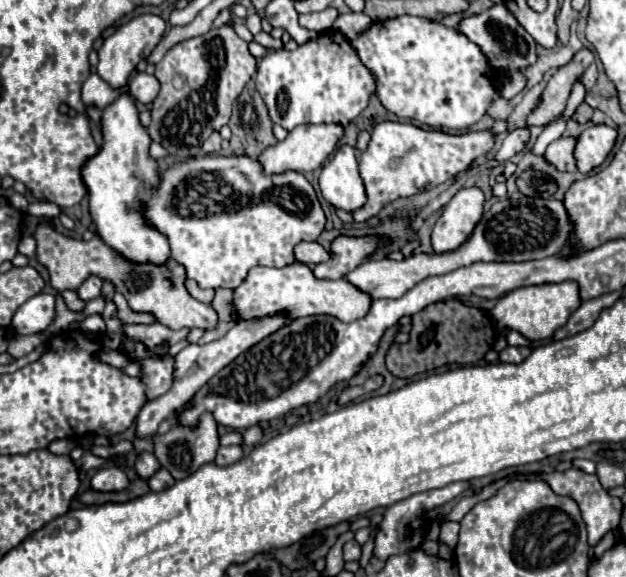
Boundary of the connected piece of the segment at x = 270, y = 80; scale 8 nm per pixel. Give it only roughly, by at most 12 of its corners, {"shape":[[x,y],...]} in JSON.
{"shape":[[322,32],[268,50],[256,90],[274,124],[348,124],[376,82]]}

